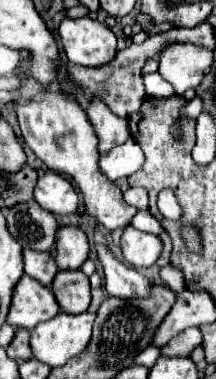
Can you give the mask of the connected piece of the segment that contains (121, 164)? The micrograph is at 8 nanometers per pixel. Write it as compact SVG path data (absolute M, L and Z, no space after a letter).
M130 136L124 144L116 146L114 150L110 150L110 154L100 158L100 172L108 180L116 182L120 178L136 174L142 168L142 164L144 164L144 152Z

